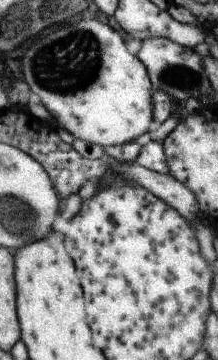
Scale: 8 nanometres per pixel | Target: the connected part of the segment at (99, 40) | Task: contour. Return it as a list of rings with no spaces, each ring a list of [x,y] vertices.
[[[87,19],[79,21],[77,25],[69,23],[63,27],[53,27],[53,31],[43,33],[29,43],[21,61],[23,81],[29,85],[31,95],[35,93],[41,99],[50,118],[56,122],[55,127],[65,129],[74,139],[102,148],[123,145],[148,132],[153,91],[151,81],[147,77],[145,67],[137,57],[127,51],[123,41],[124,39],[109,26],[95,19]]]

